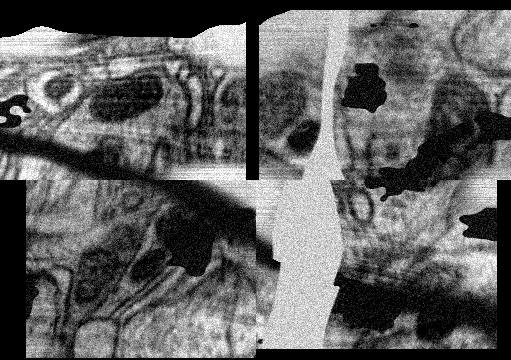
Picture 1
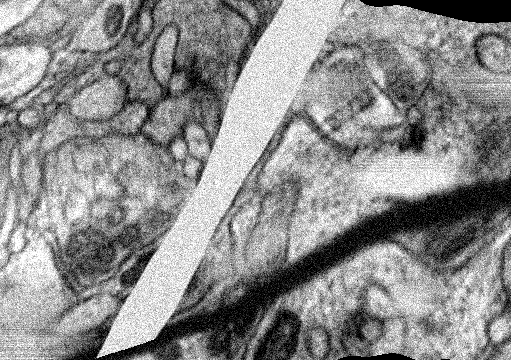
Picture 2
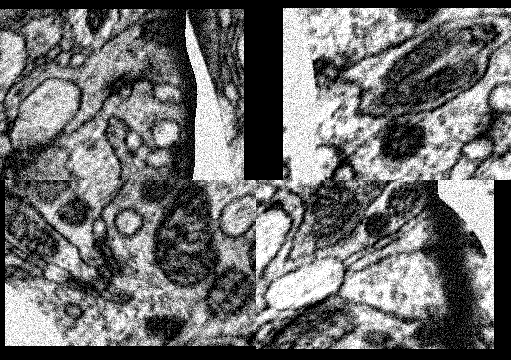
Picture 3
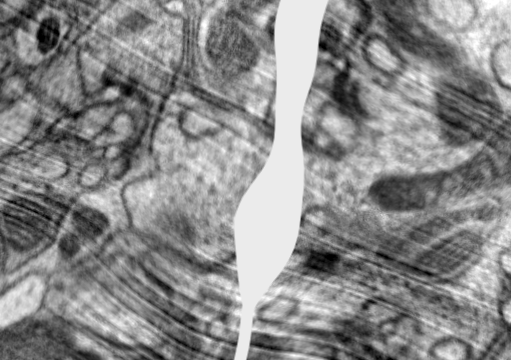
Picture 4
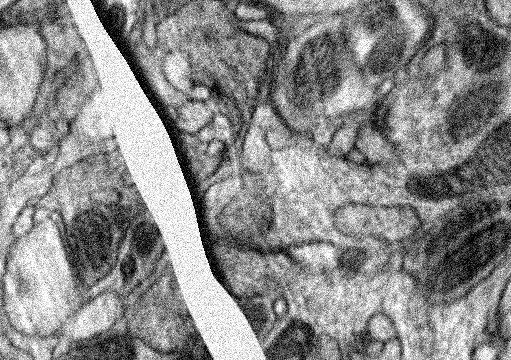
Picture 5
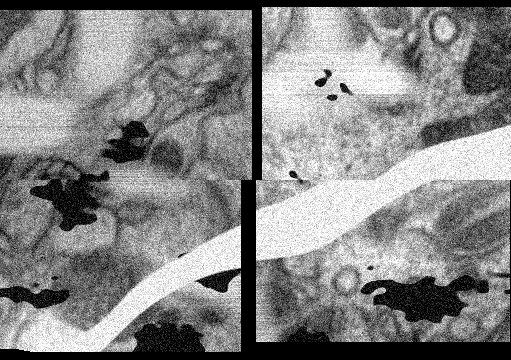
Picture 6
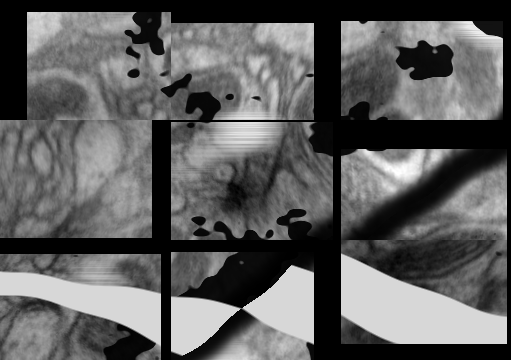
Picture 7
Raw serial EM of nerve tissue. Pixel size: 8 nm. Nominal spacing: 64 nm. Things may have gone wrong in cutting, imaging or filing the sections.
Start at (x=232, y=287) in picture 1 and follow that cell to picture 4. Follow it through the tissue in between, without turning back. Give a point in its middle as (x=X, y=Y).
(x=121, y=319)

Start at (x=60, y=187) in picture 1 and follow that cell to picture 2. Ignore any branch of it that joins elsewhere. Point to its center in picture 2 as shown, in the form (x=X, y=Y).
(x=104, y=98)

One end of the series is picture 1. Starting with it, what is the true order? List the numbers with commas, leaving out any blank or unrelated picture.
1, 7, 3, 6, 4, 5, 2

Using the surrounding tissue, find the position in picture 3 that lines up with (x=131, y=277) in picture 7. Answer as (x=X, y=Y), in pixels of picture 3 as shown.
(x=342, y=194)

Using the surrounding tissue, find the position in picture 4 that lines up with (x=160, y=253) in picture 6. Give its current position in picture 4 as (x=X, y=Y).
(x=84, y=315)

